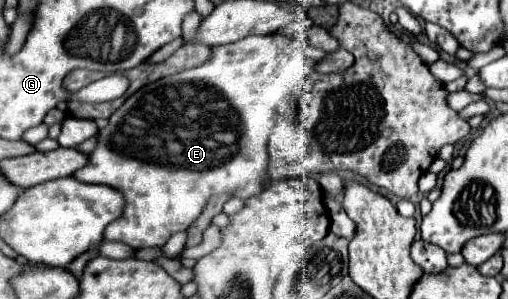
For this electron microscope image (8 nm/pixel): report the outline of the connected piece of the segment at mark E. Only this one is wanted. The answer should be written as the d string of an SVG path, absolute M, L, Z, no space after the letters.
M267 34L267 35L253 35L249 38L243 38L239 42L233 44L223 44L223 46L213 46L211 48L211 58L195 68L189 68L185 72L161 78L153 84L143 86L141 90L137 90L133 96L129 96L125 100L125 104L109 118L109 124L99 130L99 146L95 148L95 152L89 154L89 162L87 166L83 166L81 170L77 170L73 176L81 182L89 182L89 184L107 184L111 188L117 188L123 192L125 196L125 210L123 216L117 218L115 222L111 222L105 230L105 238L107 240L117 240L117 242L125 242L133 248L149 248L149 246L165 246L165 242L181 230L187 230L203 212L205 204L209 202L211 196L219 196L219 194L235 194L239 190L237 184L243 184L243 200L259 194L267 182L267 164L269 164L269 140L273 136L273 128L277 124L277 120L266 120L265 110L273 110L273 106L281 110L281 106L297 106L297 126L301 126L299 122L299 100L303 96L303 86L307 82L307 78L311 74L318 74L312 71L301 71L300 64L303 64L303 48L308 46L307 39L293 38L293 36L283 36L283 34Z

